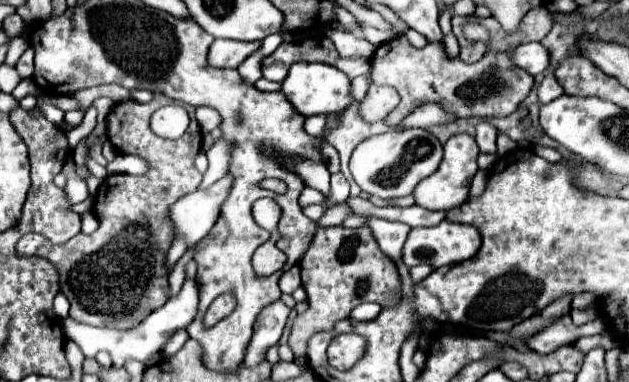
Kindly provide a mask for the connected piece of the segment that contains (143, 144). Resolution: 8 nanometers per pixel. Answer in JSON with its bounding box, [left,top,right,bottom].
[16,94,202,330]

